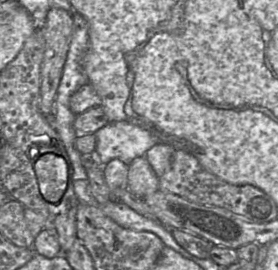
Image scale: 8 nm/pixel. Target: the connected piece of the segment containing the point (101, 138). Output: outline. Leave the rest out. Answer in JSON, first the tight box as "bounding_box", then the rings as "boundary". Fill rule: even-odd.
{"bounding_box":[94,121,158,166],"boundary":[[[127,121],[108,123],[94,134],[95,153],[98,162],[103,166],[116,158],[129,165],[158,143],[148,130]]]}

